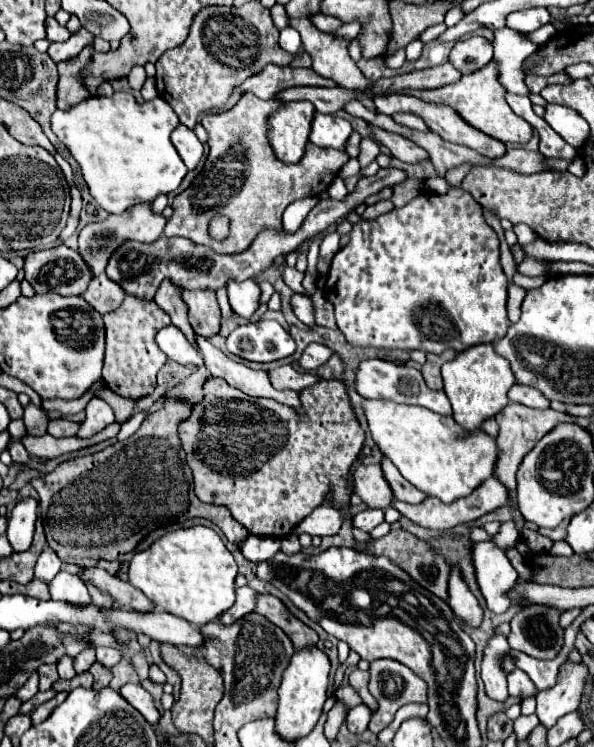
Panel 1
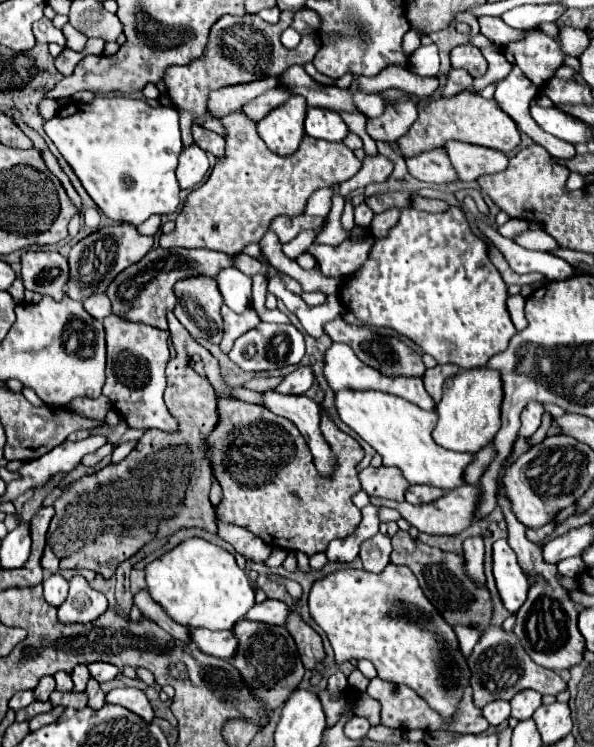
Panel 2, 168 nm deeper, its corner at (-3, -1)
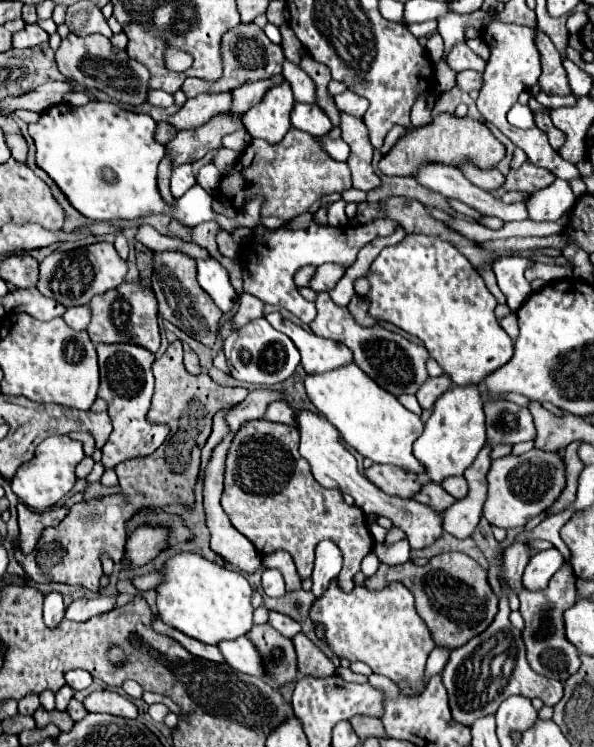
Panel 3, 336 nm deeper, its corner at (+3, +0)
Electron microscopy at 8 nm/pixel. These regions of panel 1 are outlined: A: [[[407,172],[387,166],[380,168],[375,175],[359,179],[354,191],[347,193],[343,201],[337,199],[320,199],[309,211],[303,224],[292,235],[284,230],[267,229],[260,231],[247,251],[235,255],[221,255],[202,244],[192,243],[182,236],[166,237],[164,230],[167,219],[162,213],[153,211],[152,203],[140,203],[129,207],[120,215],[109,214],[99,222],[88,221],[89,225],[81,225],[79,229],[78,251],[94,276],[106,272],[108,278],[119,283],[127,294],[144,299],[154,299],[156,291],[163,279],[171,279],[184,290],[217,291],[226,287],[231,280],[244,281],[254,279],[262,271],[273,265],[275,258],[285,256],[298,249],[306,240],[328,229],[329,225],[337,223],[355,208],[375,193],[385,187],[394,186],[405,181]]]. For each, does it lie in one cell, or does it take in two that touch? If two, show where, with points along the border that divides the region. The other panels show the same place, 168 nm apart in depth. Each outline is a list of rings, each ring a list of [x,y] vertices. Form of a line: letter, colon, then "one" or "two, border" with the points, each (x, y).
A: two, border (163, 236), (147, 243), (126, 239), (110, 255), (105, 265), (106, 271)

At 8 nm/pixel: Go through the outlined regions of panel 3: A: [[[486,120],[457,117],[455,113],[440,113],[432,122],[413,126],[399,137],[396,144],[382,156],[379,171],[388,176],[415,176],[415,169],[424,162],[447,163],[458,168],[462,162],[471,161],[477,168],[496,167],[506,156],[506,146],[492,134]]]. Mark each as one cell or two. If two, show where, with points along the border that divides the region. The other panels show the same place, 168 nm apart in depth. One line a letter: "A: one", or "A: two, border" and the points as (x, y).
A: one

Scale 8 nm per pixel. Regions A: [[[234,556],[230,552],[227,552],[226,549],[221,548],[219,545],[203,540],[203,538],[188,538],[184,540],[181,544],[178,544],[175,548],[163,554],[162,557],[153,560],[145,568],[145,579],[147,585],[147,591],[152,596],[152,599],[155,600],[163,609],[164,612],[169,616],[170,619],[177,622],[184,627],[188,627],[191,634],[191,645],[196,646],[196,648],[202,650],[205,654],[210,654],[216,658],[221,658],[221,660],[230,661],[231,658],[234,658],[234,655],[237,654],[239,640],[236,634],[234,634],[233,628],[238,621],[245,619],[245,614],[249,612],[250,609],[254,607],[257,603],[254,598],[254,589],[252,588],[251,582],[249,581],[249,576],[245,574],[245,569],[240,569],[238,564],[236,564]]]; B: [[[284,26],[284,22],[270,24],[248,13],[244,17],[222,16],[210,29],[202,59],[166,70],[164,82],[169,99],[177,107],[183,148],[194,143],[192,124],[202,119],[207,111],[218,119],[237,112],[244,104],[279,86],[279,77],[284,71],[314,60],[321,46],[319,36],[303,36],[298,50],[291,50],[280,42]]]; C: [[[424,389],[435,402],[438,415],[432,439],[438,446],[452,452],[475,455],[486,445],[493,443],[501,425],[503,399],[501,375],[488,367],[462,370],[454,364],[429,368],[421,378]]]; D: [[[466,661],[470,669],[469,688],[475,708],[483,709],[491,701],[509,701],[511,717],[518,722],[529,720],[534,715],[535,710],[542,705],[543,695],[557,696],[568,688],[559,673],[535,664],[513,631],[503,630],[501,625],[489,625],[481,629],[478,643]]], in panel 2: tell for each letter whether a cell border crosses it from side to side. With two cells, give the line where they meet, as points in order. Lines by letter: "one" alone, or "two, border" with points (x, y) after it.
A: two, border (189, 629), (191, 627), (205, 627), (213, 630), (232, 631)
B: two, border (278, 77), (265, 77), (215, 89), (206, 98), (205, 105), (207, 110)
C: two, border (461, 369), (443, 383), (442, 395), (436, 404)
D: two, border (542, 695), (534, 689), (523, 689), (509, 701)

